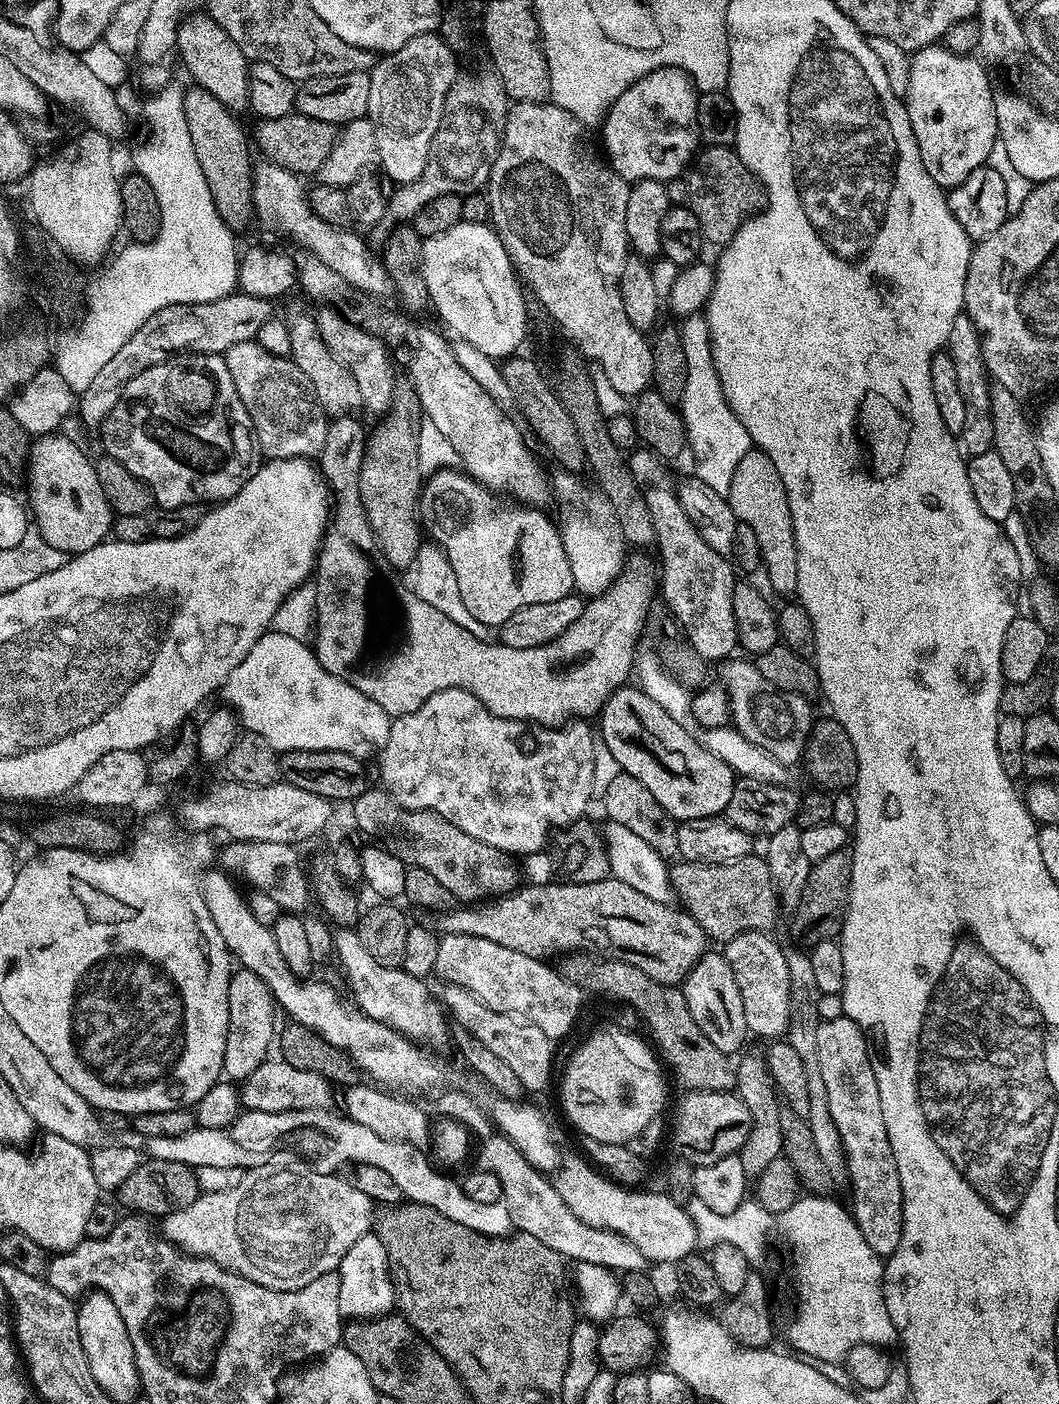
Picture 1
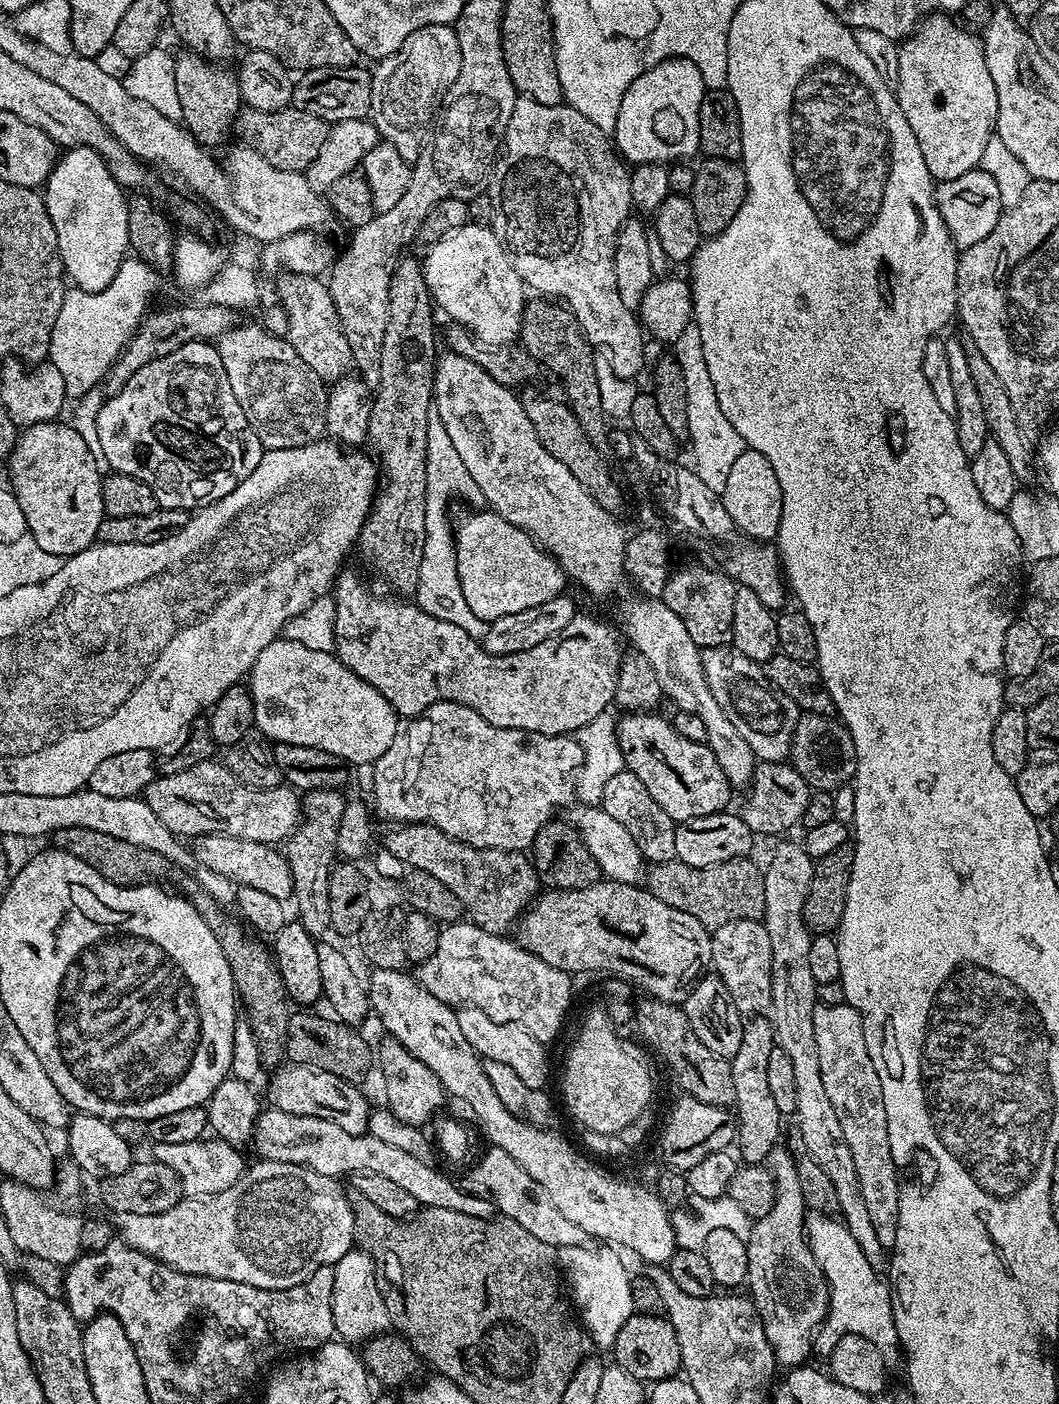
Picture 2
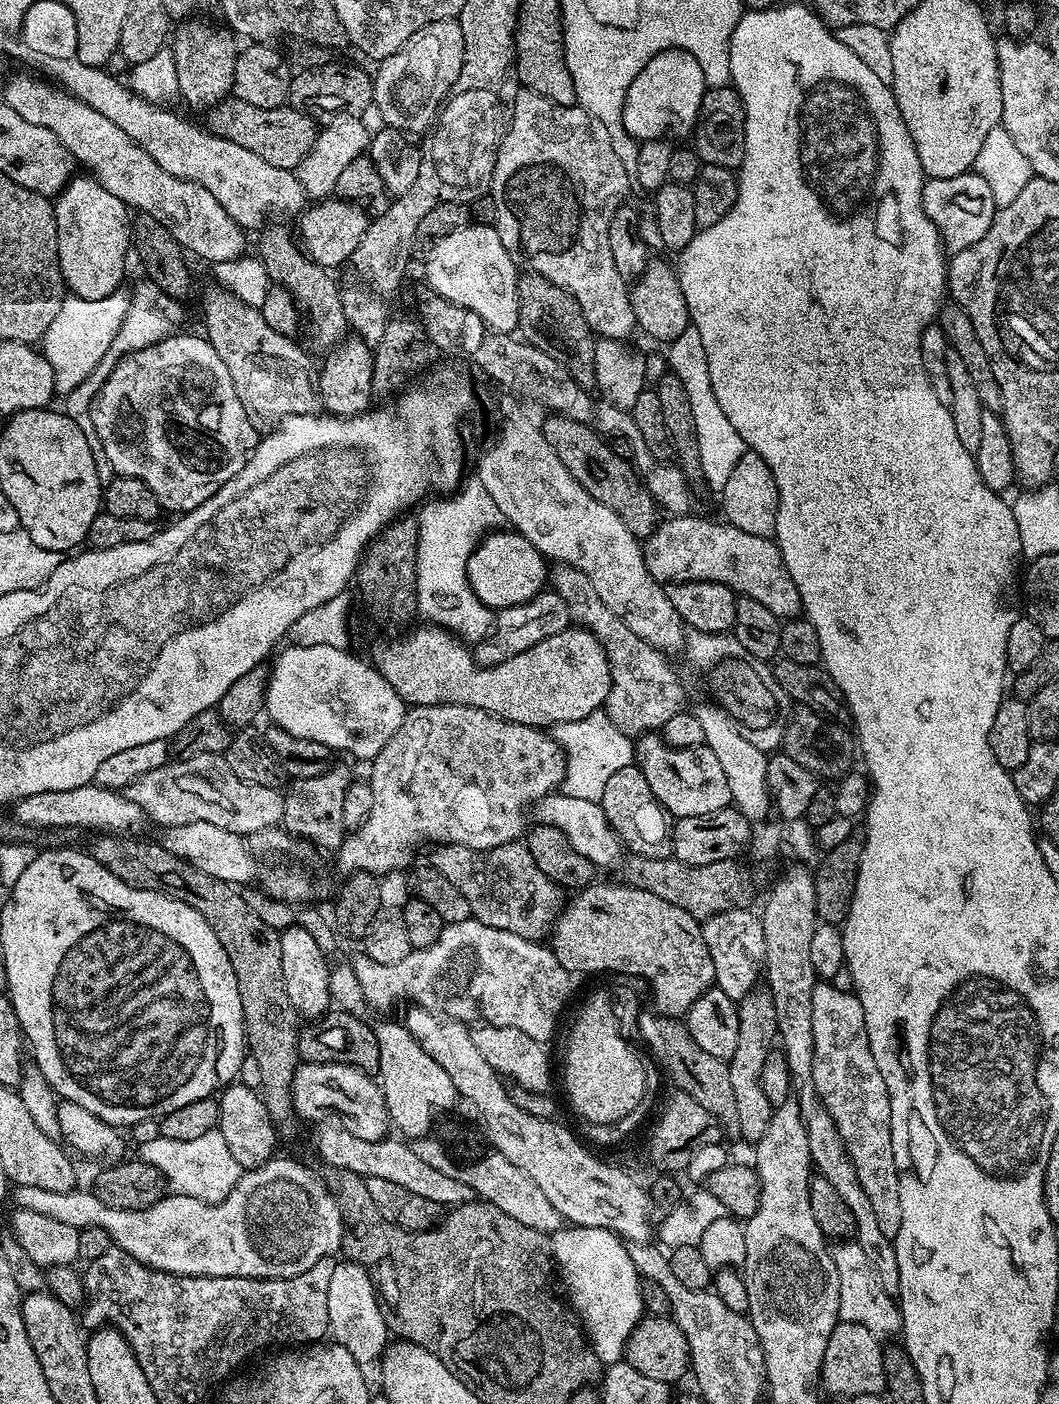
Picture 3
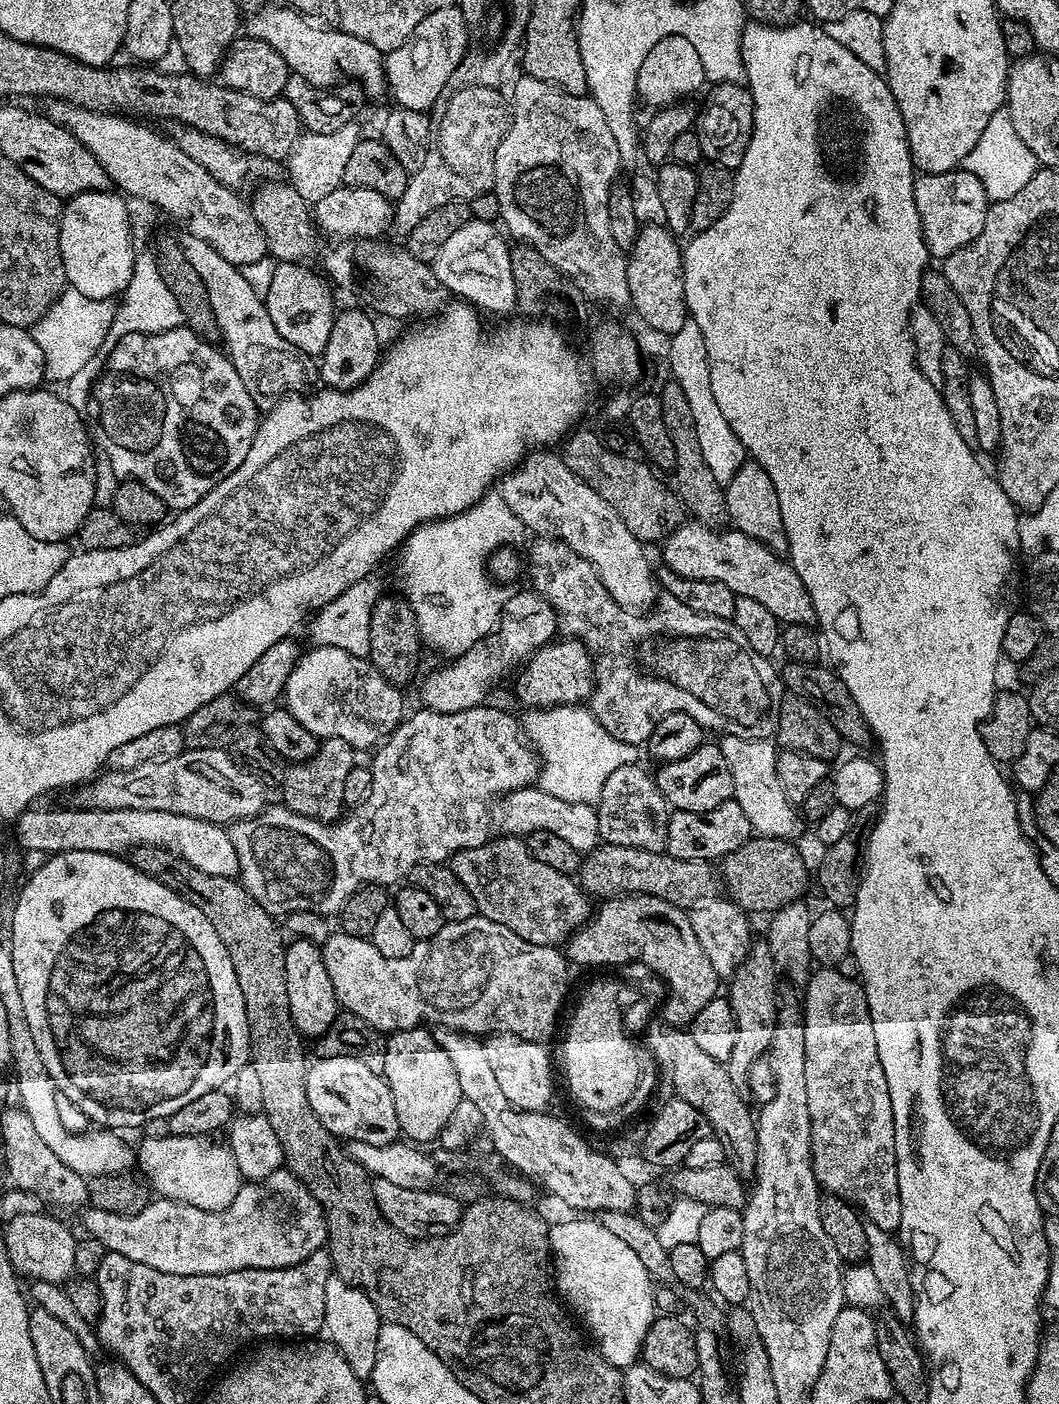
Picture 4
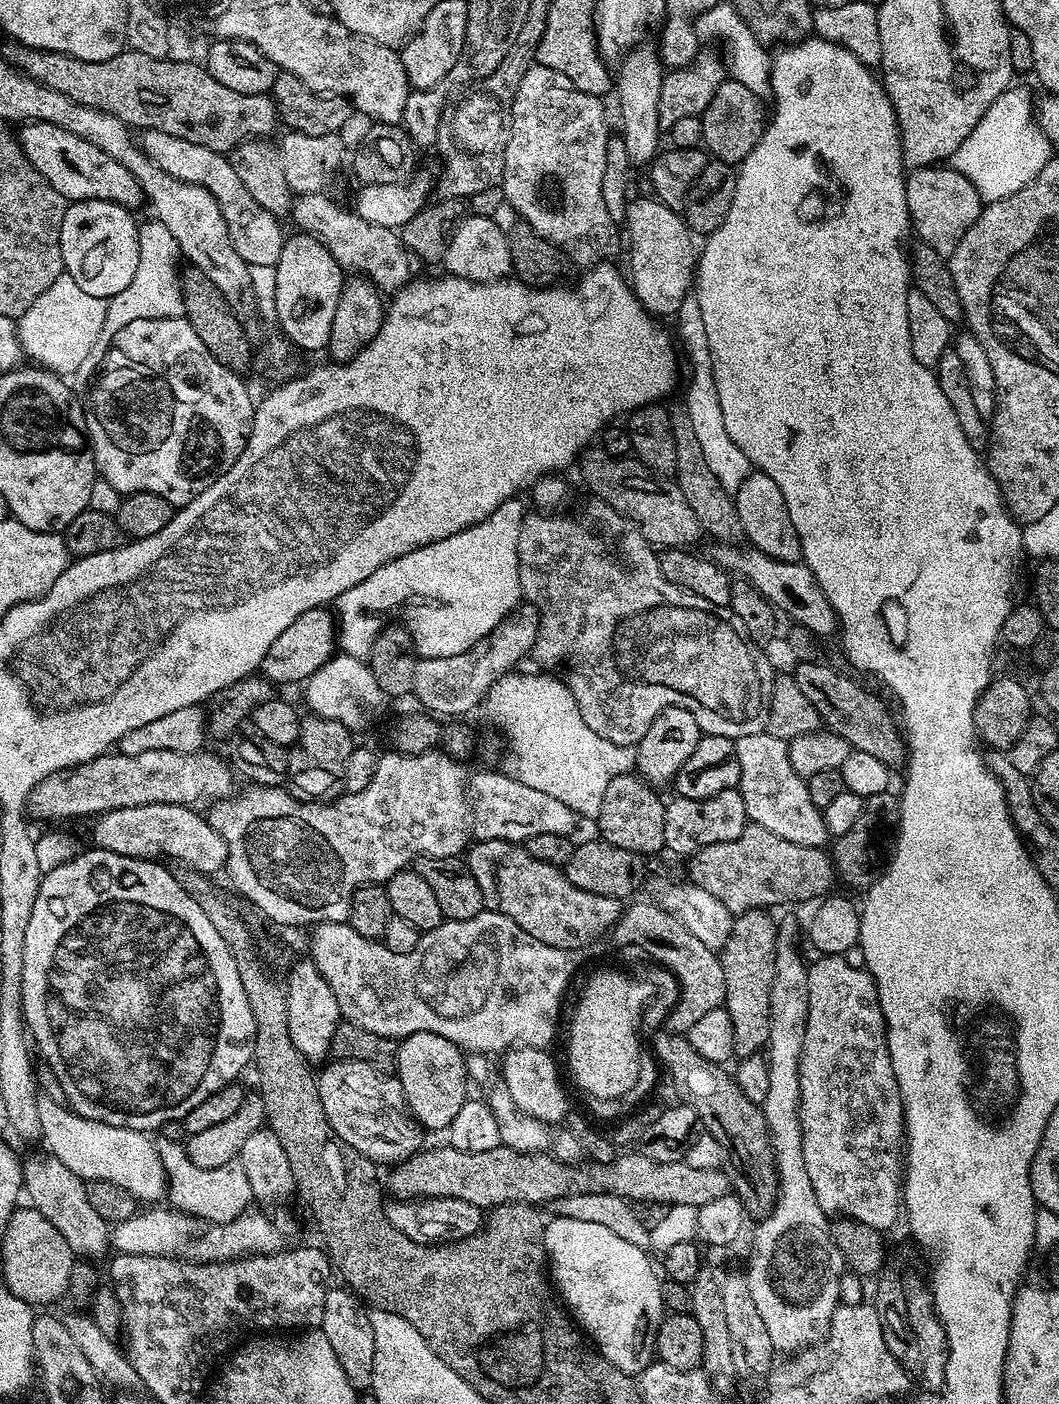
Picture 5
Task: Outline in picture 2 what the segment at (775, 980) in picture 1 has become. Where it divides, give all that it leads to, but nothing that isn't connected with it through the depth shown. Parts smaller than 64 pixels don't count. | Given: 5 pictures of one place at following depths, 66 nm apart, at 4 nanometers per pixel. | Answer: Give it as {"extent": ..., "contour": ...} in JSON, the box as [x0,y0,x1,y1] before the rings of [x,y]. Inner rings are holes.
{"extent":[712,920,772,1018],"contour":[[[735,920],[712,932],[712,968],[726,982],[734,1006],[741,1016],[751,1018],[772,1007],[772,951],[770,934],[760,920]]]}

